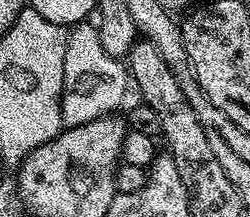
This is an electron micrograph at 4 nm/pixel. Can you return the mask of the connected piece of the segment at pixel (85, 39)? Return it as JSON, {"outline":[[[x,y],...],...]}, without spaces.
{"outline":[[[83,21],[69,28],[66,37],[66,86],[62,96],[62,121],[66,127],[79,127],[103,115],[117,112],[126,99],[128,67],[119,56],[110,55],[100,41],[93,22]]]}

